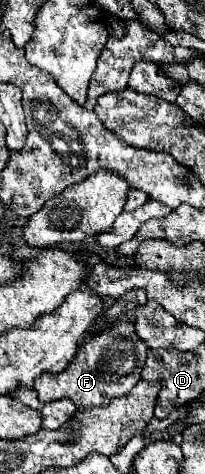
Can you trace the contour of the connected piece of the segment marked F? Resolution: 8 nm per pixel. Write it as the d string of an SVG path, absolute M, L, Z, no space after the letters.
M120 323L98 333L94 339L88 339L70 361L68 371L64 369L58 375L42 375L34 381L34 389L42 403L70 399L80 407L104 407L114 397L126 395L140 381L146 353L148 347L138 339L138 335L134 335L134 327L130 327L130 323Z

